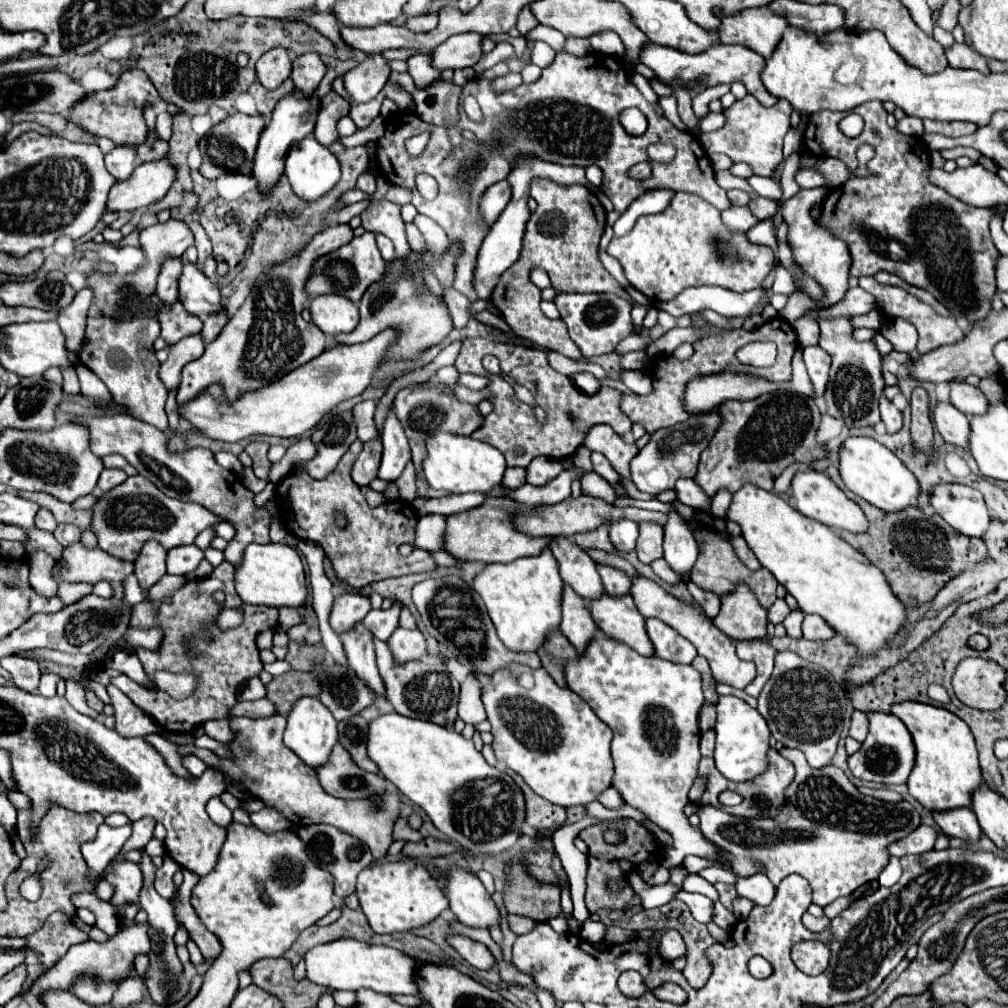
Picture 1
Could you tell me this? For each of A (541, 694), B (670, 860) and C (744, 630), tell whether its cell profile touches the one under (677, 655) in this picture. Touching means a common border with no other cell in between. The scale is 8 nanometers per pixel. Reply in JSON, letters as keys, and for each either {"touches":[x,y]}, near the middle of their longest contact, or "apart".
{"A":"apart","B":{"touches":[670,660]},"C":"apart"}

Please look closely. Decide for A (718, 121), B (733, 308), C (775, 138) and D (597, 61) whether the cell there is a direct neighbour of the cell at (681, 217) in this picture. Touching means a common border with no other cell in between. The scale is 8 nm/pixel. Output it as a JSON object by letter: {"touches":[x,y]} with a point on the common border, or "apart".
{"A":"apart","B":{"touches":[707,285]},"C":"apart","D":{"touches":[700,198]}}

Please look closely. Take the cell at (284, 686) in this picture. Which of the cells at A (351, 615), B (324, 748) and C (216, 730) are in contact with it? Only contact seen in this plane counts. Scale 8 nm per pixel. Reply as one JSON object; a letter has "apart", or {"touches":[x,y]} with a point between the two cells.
{"A":"apart","B":{"touches":[300,697]},"C":"apart"}

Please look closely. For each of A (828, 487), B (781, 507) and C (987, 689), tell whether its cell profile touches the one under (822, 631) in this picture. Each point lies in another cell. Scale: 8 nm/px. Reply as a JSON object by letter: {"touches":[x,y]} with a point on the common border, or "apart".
{"A":"apart","B":{"touches":[824,620]},"C":"apart"}

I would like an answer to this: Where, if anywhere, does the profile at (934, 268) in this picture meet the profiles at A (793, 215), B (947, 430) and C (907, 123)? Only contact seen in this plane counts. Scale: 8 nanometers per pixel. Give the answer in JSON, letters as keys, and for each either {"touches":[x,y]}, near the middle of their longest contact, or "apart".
{"A":{"touches":[842,240]},"B":"apart","C":{"touches":[906,133]}}

